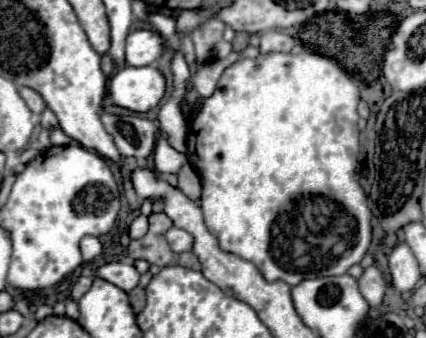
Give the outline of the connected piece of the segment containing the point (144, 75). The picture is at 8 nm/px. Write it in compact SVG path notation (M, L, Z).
M153 66L147 68L121 68L117 70L107 88L111 104L131 110L147 112L153 110L165 94L165 78Z

